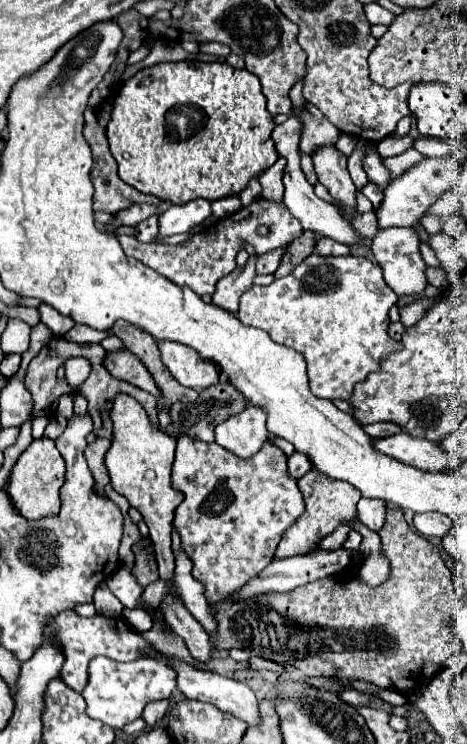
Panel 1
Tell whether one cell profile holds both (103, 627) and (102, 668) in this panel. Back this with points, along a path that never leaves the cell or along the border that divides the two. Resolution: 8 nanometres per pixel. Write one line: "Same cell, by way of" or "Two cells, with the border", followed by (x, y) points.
Two cells, with the border (82, 694), (88, 684), (88, 669), (92, 659), (104, 656), (114, 661), (130, 662), (145, 657), (155, 657)

